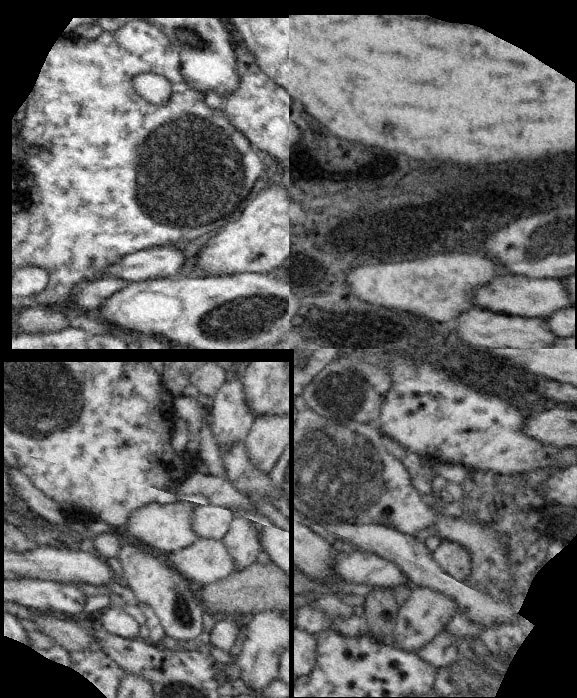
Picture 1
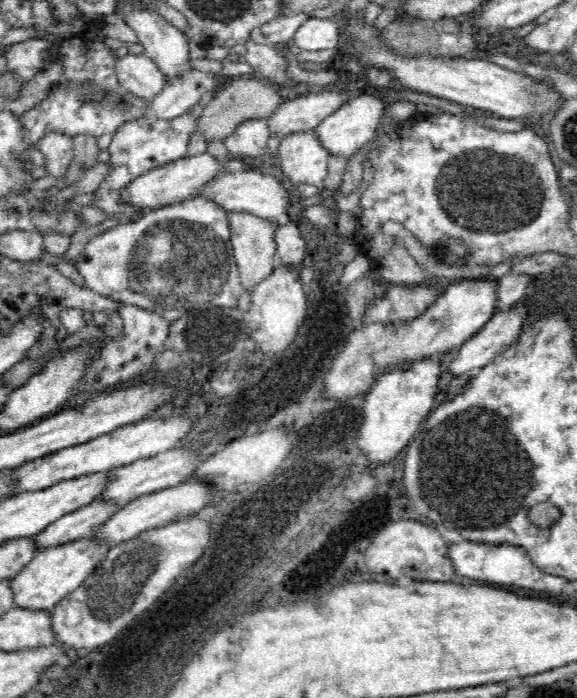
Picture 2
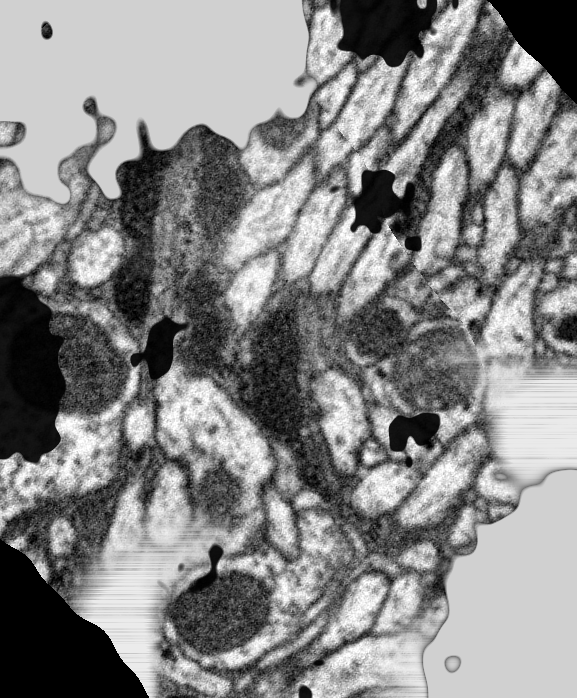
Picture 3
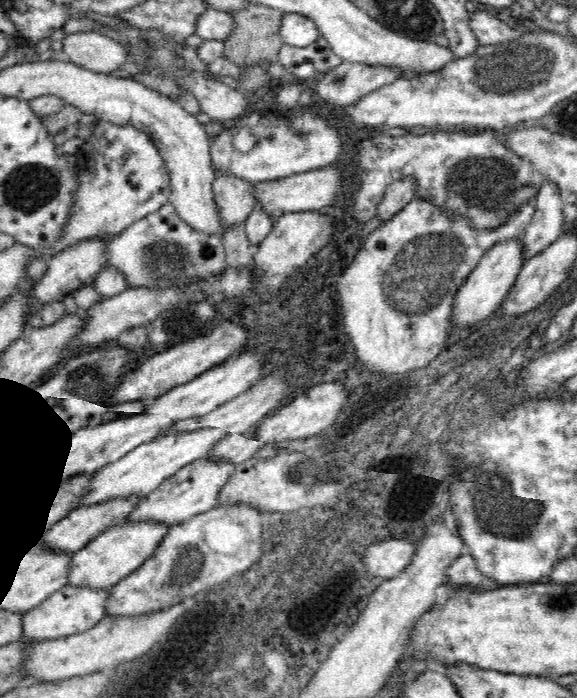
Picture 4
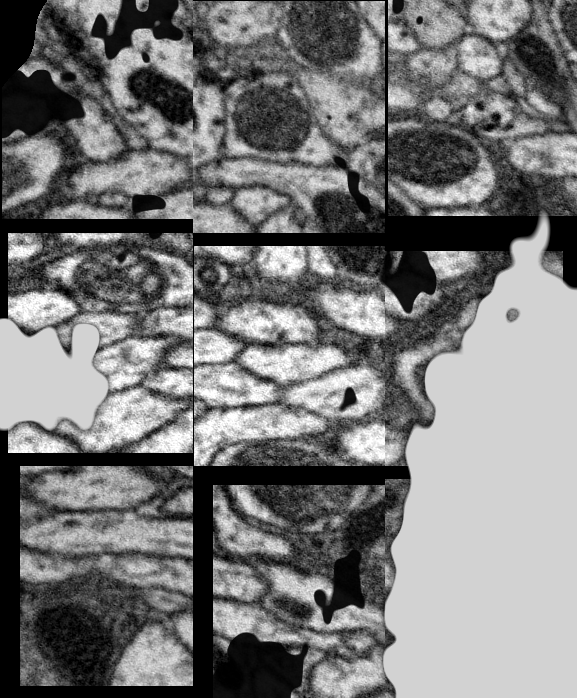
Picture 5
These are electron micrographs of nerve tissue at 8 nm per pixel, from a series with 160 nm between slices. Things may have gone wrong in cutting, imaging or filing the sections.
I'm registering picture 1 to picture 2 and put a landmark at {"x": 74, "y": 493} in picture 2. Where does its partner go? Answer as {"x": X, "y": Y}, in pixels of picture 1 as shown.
{"x": 532, "y": 344}

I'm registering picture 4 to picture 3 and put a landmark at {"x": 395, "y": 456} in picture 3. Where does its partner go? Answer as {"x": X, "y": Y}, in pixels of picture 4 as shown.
{"x": 247, "y": 213}

